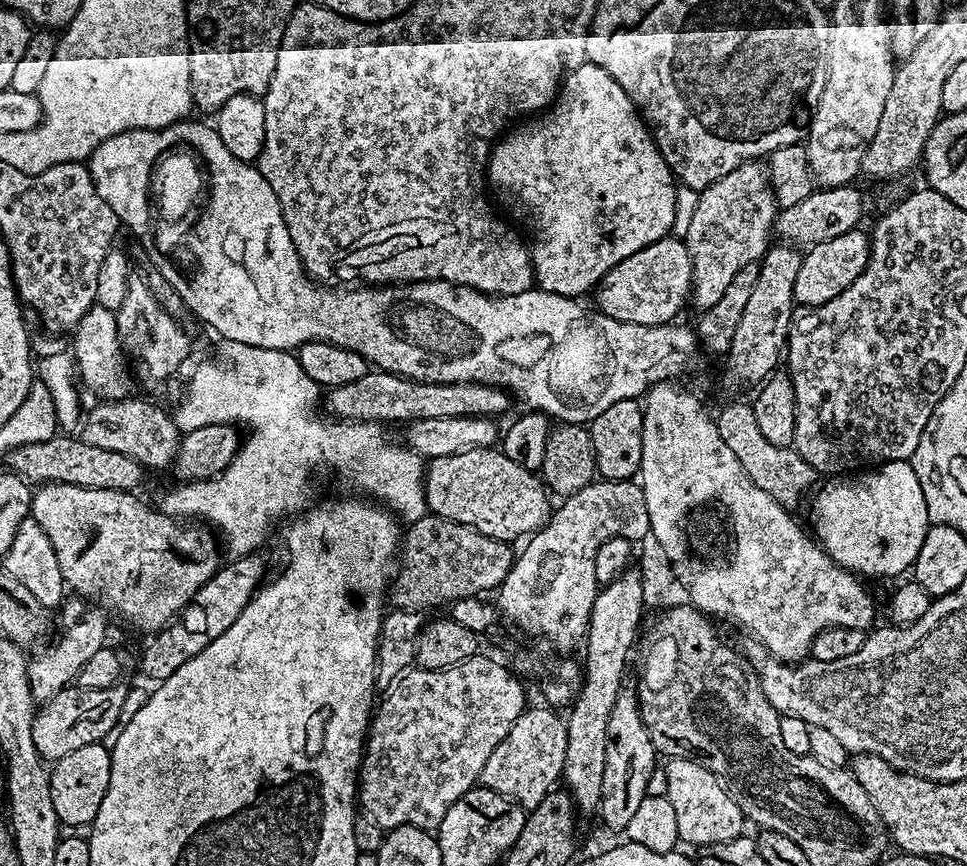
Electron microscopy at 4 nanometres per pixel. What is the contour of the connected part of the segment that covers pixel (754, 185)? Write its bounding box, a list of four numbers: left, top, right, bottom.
[682,162,778,310]

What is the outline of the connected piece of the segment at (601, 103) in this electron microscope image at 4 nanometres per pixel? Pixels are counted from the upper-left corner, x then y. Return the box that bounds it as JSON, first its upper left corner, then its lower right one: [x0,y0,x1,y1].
[486,62,677,297]

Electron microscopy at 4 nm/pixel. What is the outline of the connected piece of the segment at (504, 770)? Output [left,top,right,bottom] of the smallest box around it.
[479,707,567,810]

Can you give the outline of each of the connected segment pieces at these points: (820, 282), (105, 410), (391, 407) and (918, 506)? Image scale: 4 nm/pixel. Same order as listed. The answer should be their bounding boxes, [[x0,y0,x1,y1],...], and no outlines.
[[793,227,872,306],[78,398,181,469],[326,370,514,426],[812,460,930,577]]

